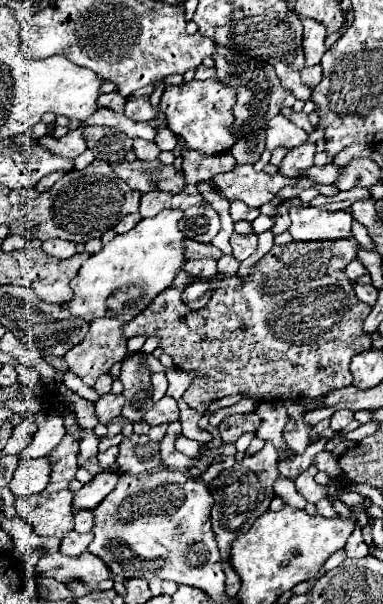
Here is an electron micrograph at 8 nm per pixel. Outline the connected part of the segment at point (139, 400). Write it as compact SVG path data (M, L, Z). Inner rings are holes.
M134 352L126 354L126 360L122 360L122 372L120 372L120 382L124 384L124 410L122 416L138 422L142 416L152 408L152 370L142 366L142 356L144 352Z

